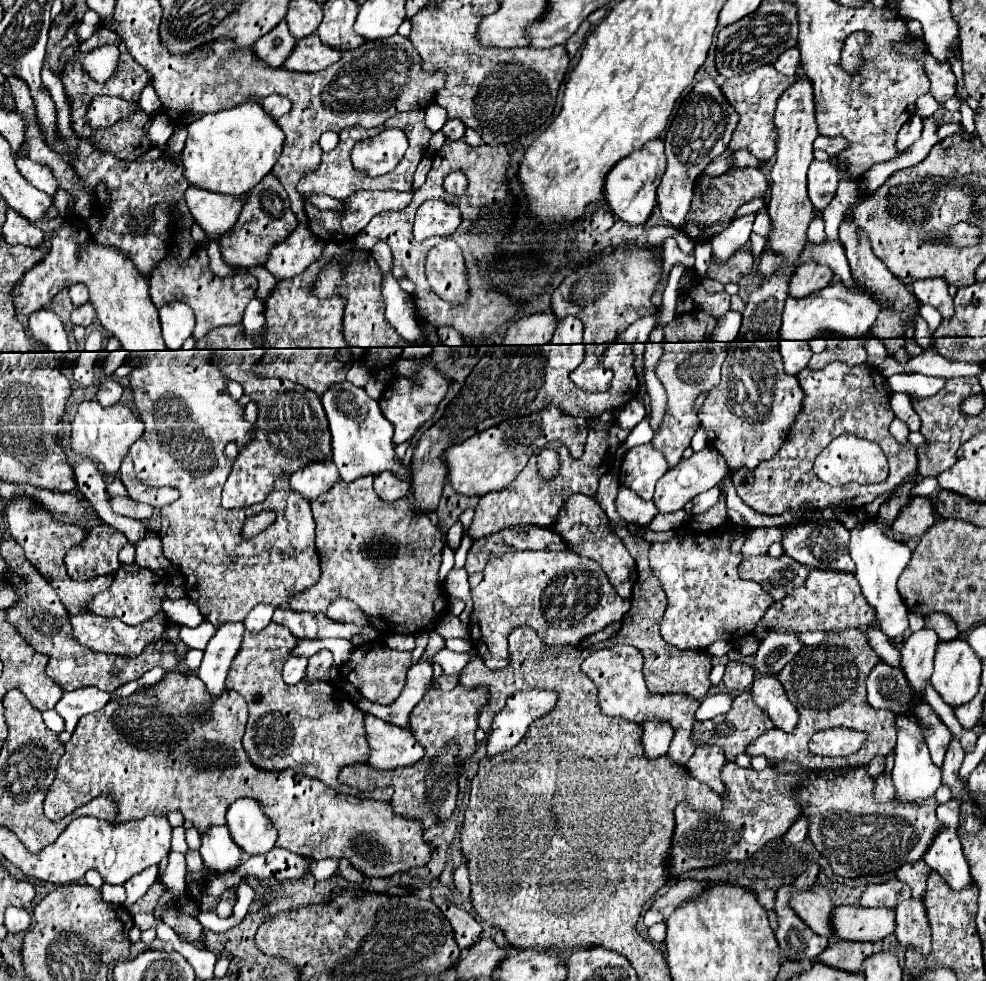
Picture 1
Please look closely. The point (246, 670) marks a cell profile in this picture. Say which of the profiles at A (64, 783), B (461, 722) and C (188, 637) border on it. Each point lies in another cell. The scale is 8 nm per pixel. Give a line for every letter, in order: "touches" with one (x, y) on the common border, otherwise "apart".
A: touches (269, 769)
B: touches (342, 767)
C: apart

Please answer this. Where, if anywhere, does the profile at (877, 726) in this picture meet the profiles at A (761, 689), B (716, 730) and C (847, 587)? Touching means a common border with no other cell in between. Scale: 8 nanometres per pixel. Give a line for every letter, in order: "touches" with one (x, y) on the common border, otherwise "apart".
A: touches (792, 705)
B: touches (758, 738)
C: touches (846, 628)

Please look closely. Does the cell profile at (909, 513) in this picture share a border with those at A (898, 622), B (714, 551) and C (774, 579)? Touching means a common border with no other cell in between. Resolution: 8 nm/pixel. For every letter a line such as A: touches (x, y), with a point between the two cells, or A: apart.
A: touches (900, 513)
B: apart
C: apart

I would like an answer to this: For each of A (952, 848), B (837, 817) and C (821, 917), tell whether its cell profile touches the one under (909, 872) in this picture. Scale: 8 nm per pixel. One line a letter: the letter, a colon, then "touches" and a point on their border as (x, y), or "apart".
A: touches (926, 863)
B: touches (905, 863)
C: apart

